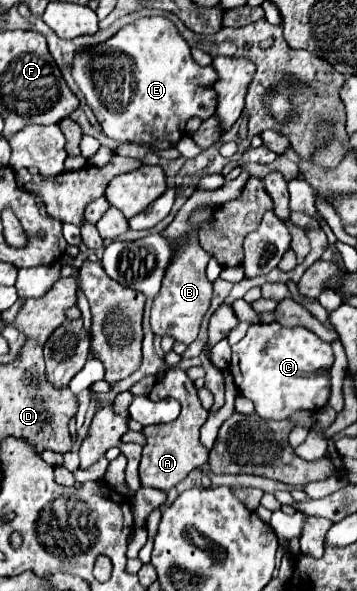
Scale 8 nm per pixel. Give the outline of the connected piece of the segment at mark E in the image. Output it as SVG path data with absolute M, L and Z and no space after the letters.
M142 17L124 25L104 43L76 51L72 77L94 111L100 129L120 143L134 141L158 149L176 147L184 135L186 121L190 117L208 119L216 107L216 91L212 87L216 73L212 67L194 63L186 39L168 17Z

